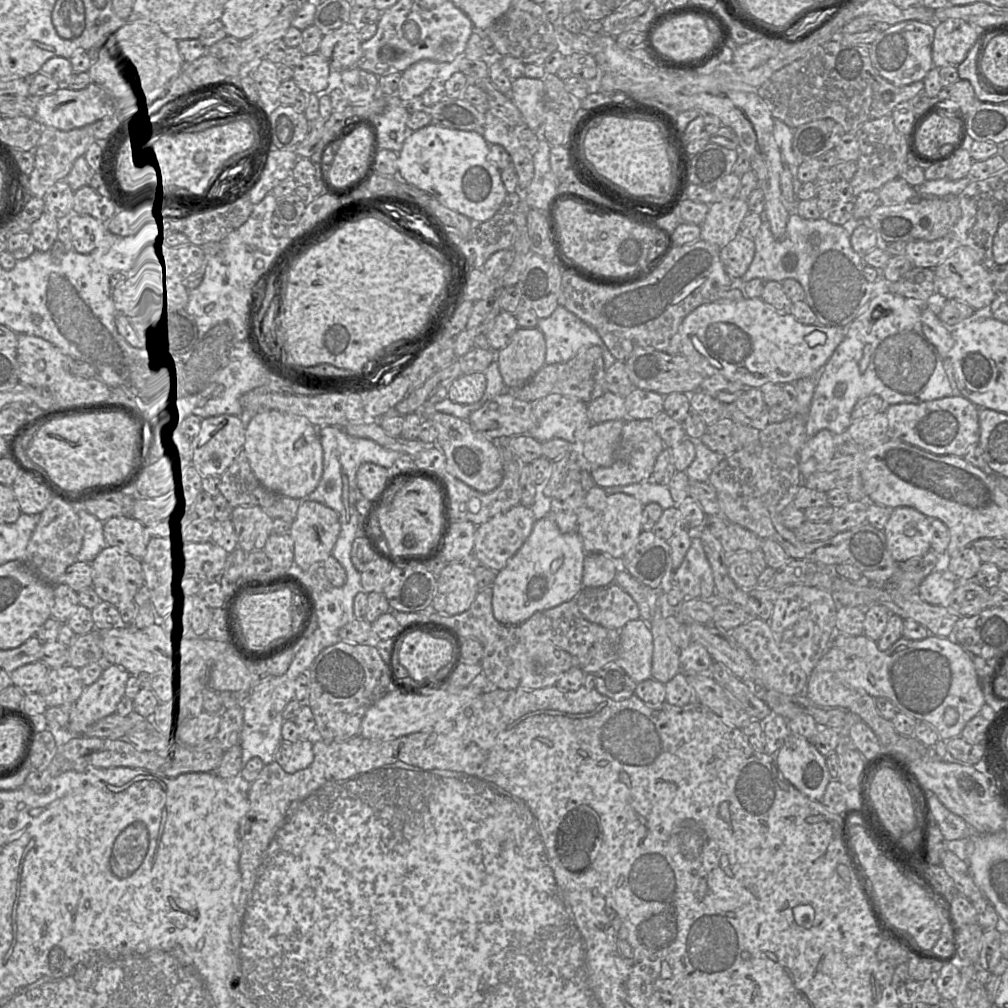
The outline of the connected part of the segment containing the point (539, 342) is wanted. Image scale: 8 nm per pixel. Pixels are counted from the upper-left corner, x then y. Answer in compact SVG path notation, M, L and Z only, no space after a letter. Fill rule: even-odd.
M518 328L509 343L496 352L496 361L507 388L518 388L529 381L545 362L546 343L536 328Z

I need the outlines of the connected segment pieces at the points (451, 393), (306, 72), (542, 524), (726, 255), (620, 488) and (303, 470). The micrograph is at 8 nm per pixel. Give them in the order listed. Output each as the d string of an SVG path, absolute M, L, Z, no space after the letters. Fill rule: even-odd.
M484 372L462 374L448 386L448 395L452 402L474 404L481 400L487 386Z
M318 52L303 55L293 68L293 80L303 93L321 95L334 79L329 63Z
M549 515L536 521L532 532L506 566L496 573L492 587L492 609L496 620L519 625L534 613L575 599L583 589L584 549L580 535L563 533Z
M737 234L720 249L720 258L725 271L732 279L741 279L748 270L755 255L755 242Z
M649 480L638 483L603 487L610 494L626 493L637 498L643 505L658 503L664 510L675 506L669 487L656 484Z
M265 410L252 415L246 419L242 451L264 488L294 499L307 499L323 474L323 448L318 428L302 416L278 410Z

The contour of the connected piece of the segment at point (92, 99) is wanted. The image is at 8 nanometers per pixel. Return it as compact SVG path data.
M90 83L79 90L61 86L52 94L38 97L34 119L44 126L68 131L90 125L106 116L114 116L114 102L104 88Z

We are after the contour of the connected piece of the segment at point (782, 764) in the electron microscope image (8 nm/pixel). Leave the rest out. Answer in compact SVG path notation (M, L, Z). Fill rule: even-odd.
M790 733L775 753L776 765L783 777L812 801L820 801L831 780L823 756L801 735Z

